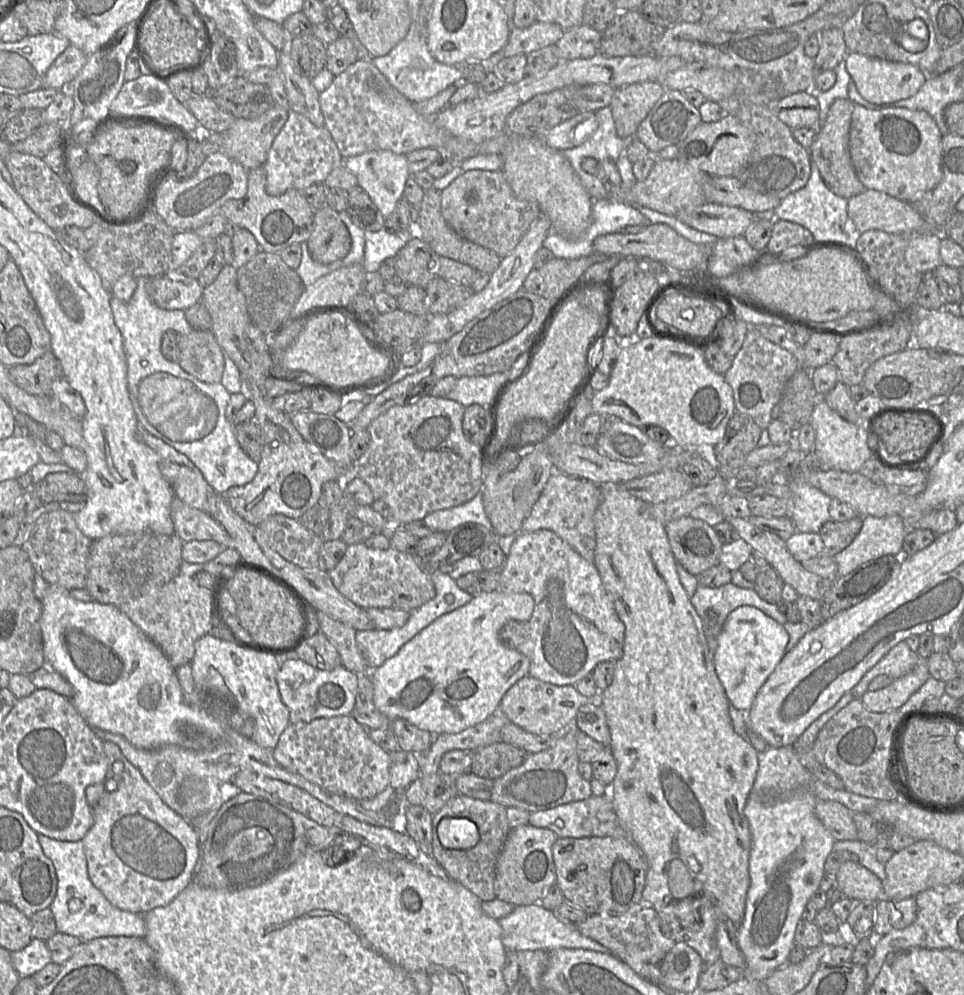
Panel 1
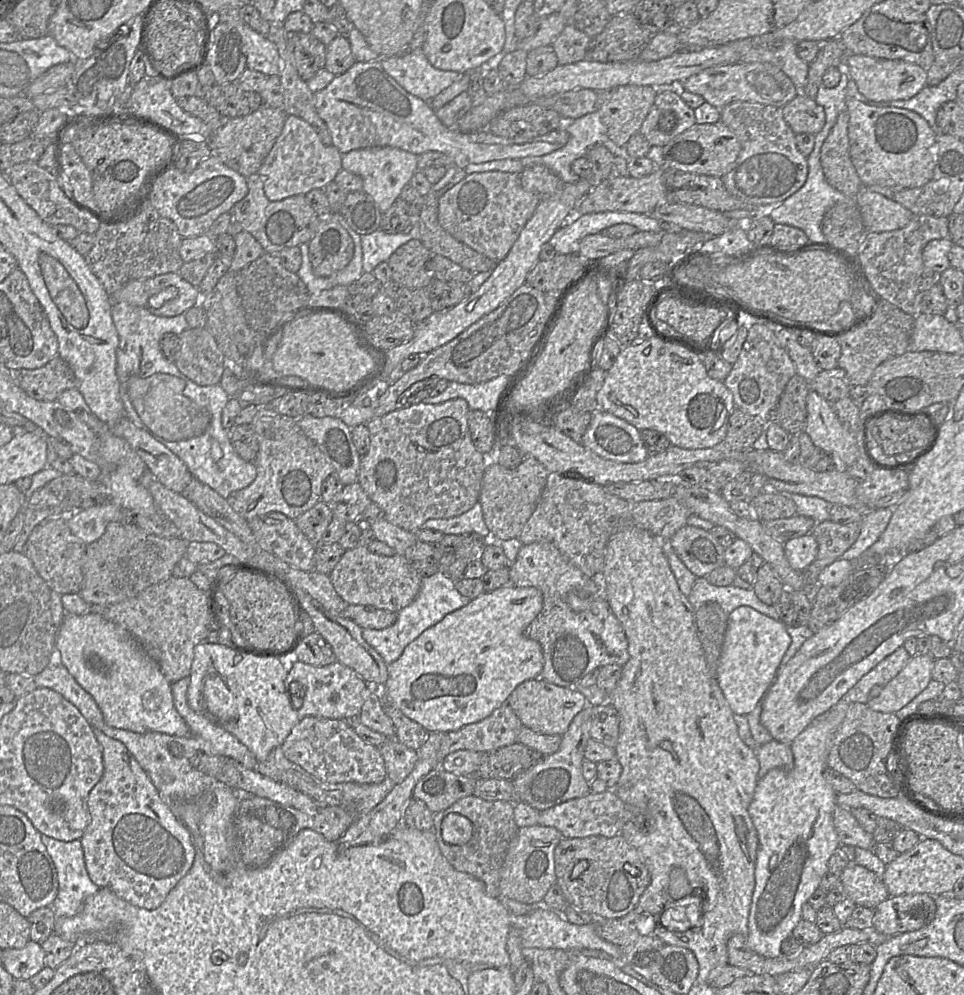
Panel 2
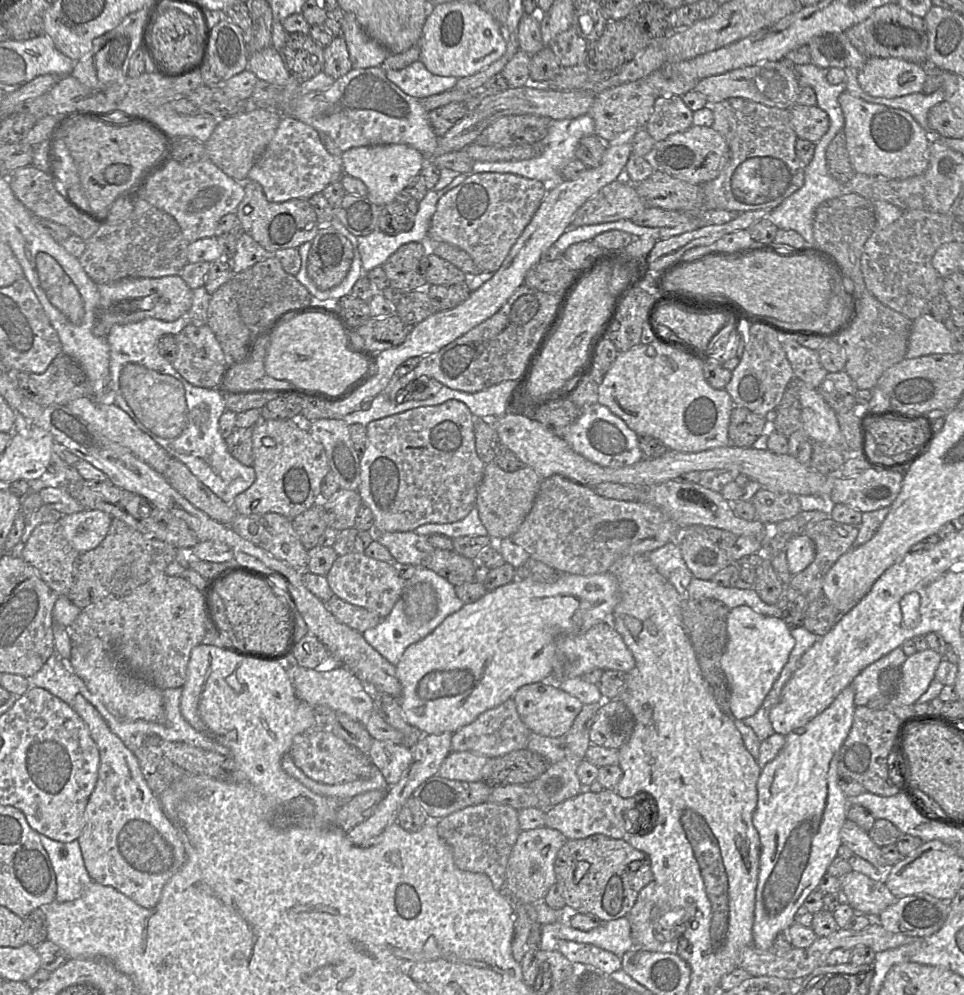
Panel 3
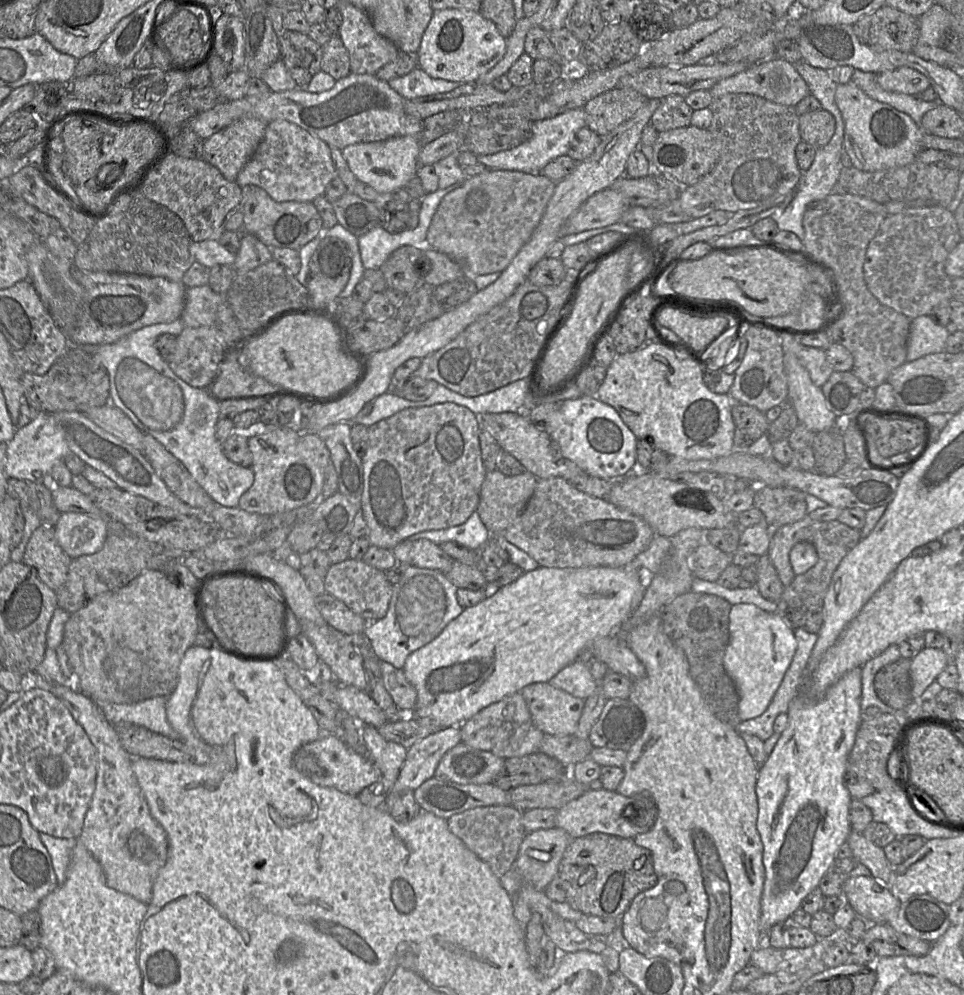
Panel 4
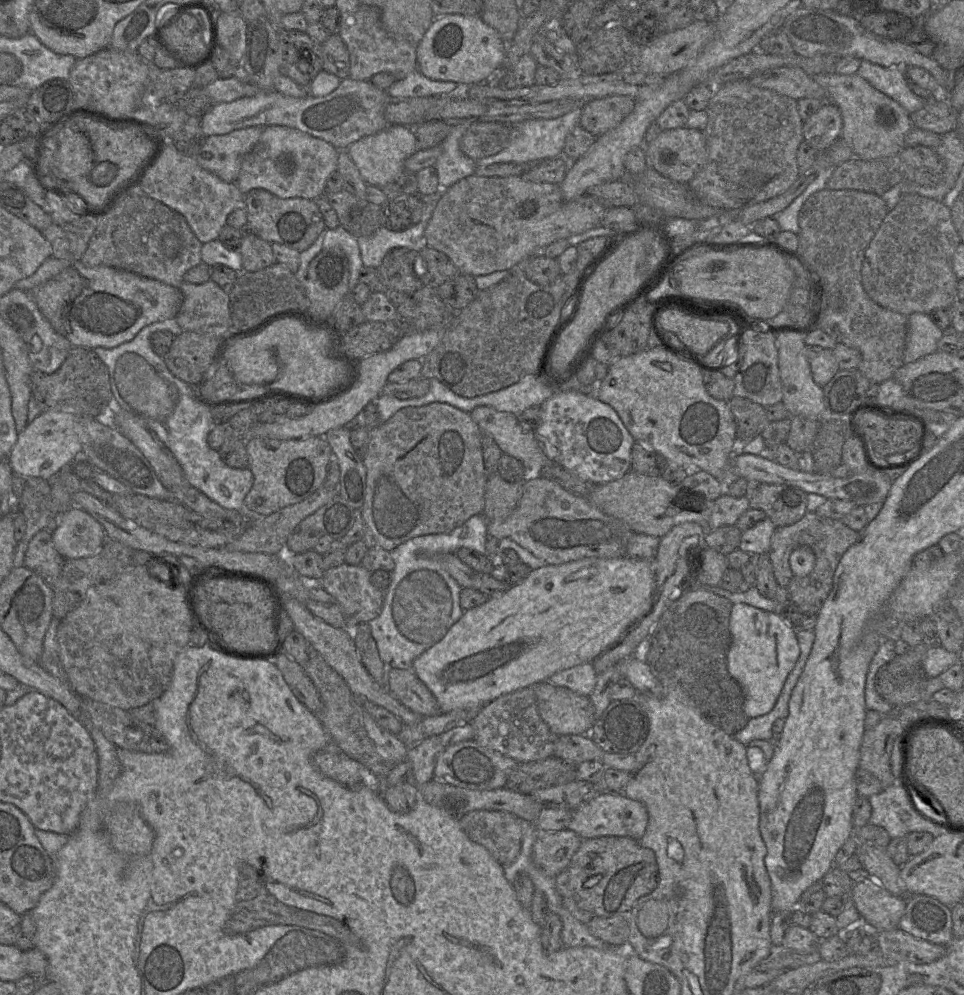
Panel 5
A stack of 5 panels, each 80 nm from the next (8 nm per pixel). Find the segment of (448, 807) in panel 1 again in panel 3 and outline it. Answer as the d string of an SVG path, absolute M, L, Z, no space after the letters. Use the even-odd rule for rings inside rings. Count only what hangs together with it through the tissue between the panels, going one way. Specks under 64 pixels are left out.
M484 802L468 806L436 820L440 837L449 845L457 868L487 875L495 890L505 893L505 871L509 856L521 831L518 811L509 805Z

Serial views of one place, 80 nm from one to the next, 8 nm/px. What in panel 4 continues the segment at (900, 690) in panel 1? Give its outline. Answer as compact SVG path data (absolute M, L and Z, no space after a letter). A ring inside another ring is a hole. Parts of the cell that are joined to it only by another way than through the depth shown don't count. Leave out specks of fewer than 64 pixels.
M923 648L911 658L910 678L911 690L914 701L926 688L936 680L937 676L948 664L948 658L941 648Z

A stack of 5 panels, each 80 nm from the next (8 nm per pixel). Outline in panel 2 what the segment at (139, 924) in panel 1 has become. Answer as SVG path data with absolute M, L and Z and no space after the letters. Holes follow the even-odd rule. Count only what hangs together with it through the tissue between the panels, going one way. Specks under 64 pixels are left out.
M43 834L41 841L57 871L58 892L50 907L56 918L74 916L85 900L100 889L89 877L82 844L80 840L65 842Z

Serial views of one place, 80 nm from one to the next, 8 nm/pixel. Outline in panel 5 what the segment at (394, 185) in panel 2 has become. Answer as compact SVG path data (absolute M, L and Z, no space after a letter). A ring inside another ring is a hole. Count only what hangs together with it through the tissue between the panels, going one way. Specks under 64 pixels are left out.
M390 124L384 130L370 136L366 136L351 144L347 153L359 170L361 177L368 185L383 188L395 183L401 175L405 160L418 150L416 135L412 128L404 125Z

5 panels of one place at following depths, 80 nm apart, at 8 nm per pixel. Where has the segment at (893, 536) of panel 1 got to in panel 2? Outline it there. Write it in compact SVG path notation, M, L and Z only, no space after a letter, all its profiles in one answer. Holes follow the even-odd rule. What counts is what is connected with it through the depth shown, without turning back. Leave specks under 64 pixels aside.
M894 507L869 510L863 514L861 520L861 530L856 541L846 550L841 558L847 560L857 559L874 544L886 529L892 515Z

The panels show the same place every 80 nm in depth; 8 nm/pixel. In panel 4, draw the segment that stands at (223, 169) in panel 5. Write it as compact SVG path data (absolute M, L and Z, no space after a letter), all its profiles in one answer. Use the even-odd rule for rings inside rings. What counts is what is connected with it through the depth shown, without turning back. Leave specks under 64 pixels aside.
M242 118L204 140L202 158L218 168L229 181L235 181L246 162L262 141L268 122L256 118Z

